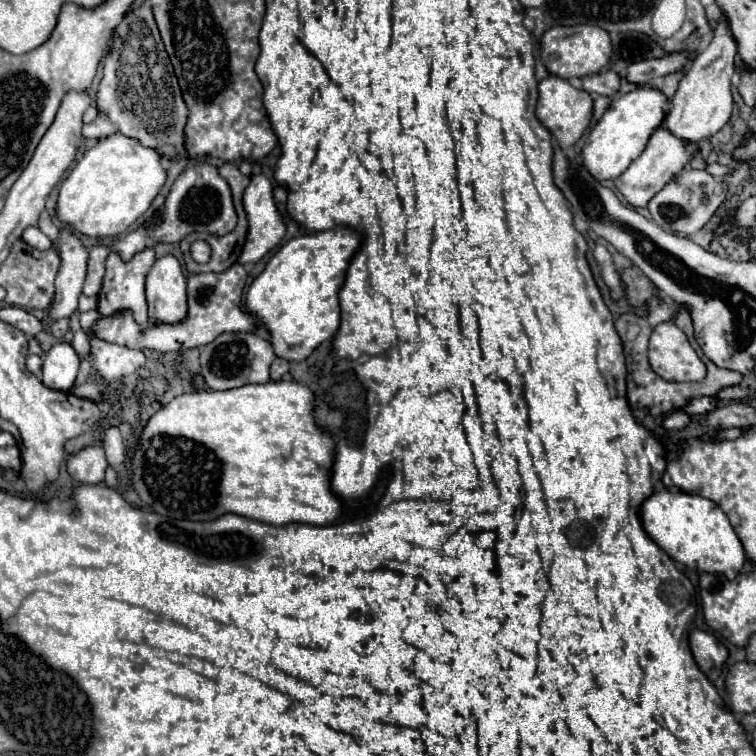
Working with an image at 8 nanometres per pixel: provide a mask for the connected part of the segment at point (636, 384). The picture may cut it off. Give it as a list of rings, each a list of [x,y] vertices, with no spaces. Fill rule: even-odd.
[[[651,298],[649,300],[649,306],[647,306],[647,314],[645,318],[641,316],[635,316],[635,314],[623,314],[617,322],[615,322],[615,330],[617,334],[621,336],[621,342],[623,342],[623,348],[625,348],[625,360],[627,360],[627,400],[629,400],[629,406],[631,408],[647,408],[653,416],[665,416],[665,414],[671,414],[675,410],[681,410],[691,398],[697,398],[697,396],[715,396],[721,388],[725,386],[737,386],[741,384],[743,376],[739,372],[733,372],[733,370],[725,370],[725,368],[717,368],[699,348],[699,344],[695,342],[693,338],[693,322],[689,318],[689,312],[683,310],[681,306],[677,304],[667,304],[667,302],[661,302],[657,298]],[[671,316],[677,316],[675,318],[675,324],[687,334],[691,346],[695,348],[695,352],[699,354],[699,358],[705,362],[707,366],[707,376],[701,380],[701,382],[667,382],[663,378],[659,378],[651,366],[649,366],[649,360],[647,360],[647,344],[649,344],[649,338],[651,338],[651,332],[655,330],[657,324],[661,322],[667,322],[671,320]]]

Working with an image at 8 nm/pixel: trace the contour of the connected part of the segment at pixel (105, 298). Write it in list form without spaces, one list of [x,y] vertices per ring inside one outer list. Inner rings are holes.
[[[143,250],[133,256],[131,262],[123,262],[117,254],[111,254],[107,260],[107,272],[103,278],[103,288],[99,292],[99,308],[97,312],[103,316],[111,316],[123,310],[133,312],[135,322],[147,324],[147,302],[145,302],[145,276],[155,262],[155,250]]]

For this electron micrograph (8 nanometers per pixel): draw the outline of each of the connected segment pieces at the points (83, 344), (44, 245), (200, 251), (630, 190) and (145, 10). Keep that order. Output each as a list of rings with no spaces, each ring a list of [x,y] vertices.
[[[77,330],[75,332],[75,338],[73,338],[73,348],[75,352],[79,354],[79,358],[87,358],[91,354],[91,346],[89,346],[89,338],[83,330]]]
[[[29,226],[29,228],[23,230],[23,240],[25,240],[29,246],[39,248],[39,250],[49,250],[49,248],[53,248],[53,244],[49,242],[49,238],[47,238],[39,228],[35,228],[35,226]]]
[[[195,240],[191,244],[191,256],[193,256],[195,262],[205,264],[207,260],[211,260],[211,248],[209,248],[209,244],[203,242],[203,240]]]
[[[661,126],[651,136],[643,154],[639,158],[635,158],[631,162],[631,166],[619,178],[615,178],[615,186],[633,208],[645,208],[647,202],[653,198],[653,194],[657,194],[675,174],[679,174],[689,160],[691,158],[685,154],[685,142],[675,138],[669,130],[665,130]]]
[[[141,4],[133,8],[131,12],[125,14],[121,24],[113,32],[113,44],[109,48],[109,54],[105,56],[103,62],[103,80],[97,90],[97,108],[99,116],[83,126],[83,136],[85,138],[103,138],[111,136],[115,132],[121,132],[129,138],[139,140],[143,146],[155,148],[161,156],[167,158],[179,158],[185,156],[185,146],[183,146],[183,132],[185,132],[185,122],[187,122],[187,106],[181,98],[181,88],[177,84],[171,60],[165,52],[165,46],[161,42],[153,12],[147,4]]]

